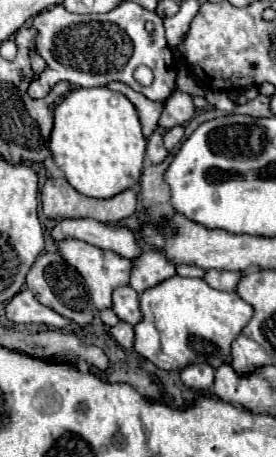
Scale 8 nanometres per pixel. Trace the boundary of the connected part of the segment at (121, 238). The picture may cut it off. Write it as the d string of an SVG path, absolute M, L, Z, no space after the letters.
M59 219L51 229L55 241L61 239L79 239L101 249L111 249L127 259L137 257L137 237L131 229L111 227L95 219Z

